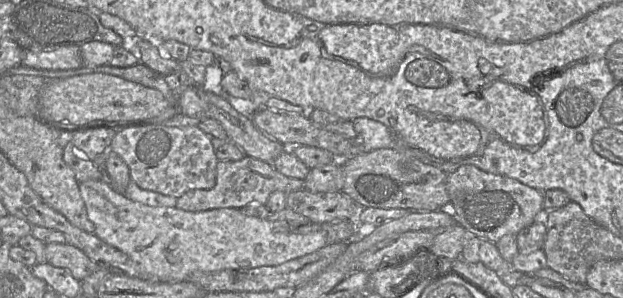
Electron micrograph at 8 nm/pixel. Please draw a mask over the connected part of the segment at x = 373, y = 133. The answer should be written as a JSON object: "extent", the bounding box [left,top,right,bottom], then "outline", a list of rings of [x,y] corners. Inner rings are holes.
{"extent":[352,117,394,152],"outline":[[[366,117],[356,118],[352,122],[361,142],[361,152],[394,147],[389,129],[381,122]]]}

